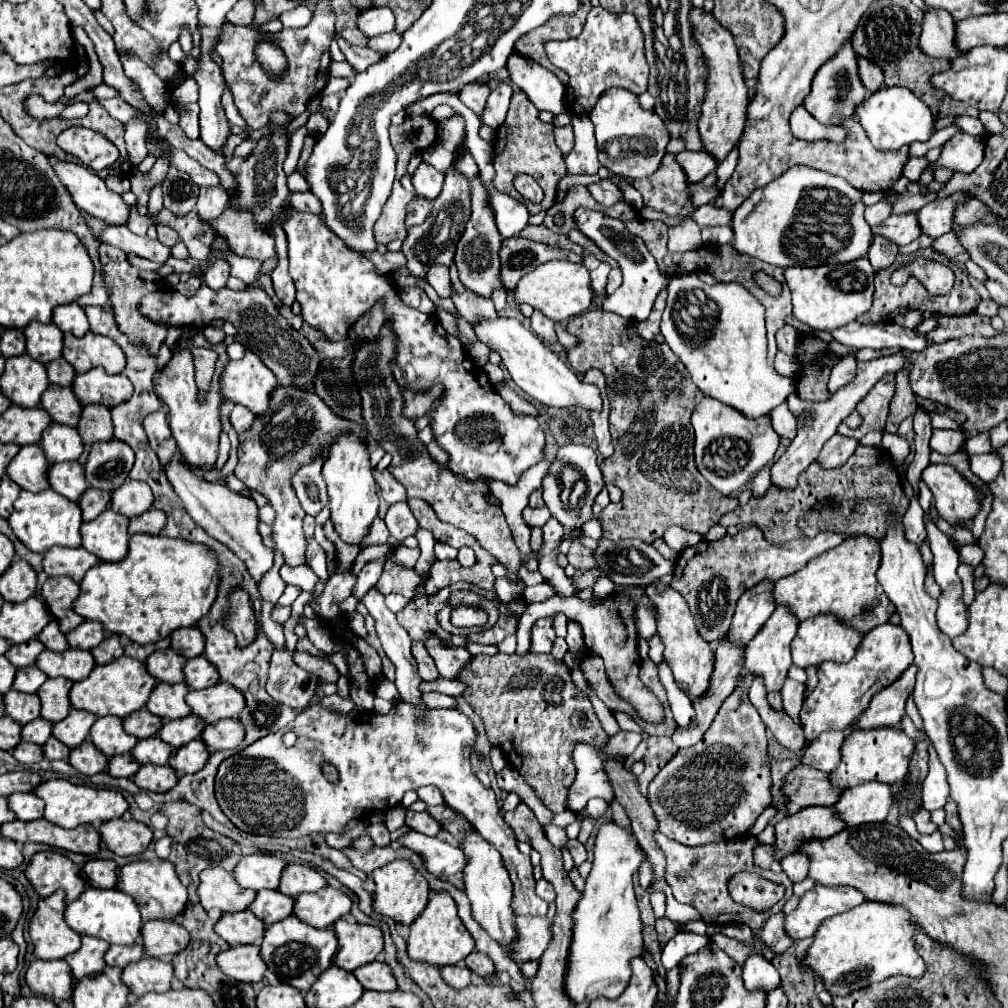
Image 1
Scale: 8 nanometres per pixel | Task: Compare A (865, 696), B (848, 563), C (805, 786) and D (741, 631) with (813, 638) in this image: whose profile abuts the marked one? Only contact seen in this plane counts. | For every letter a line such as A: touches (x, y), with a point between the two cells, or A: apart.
A: touches (843, 662)
B: touches (838, 621)
C: apart
D: apart

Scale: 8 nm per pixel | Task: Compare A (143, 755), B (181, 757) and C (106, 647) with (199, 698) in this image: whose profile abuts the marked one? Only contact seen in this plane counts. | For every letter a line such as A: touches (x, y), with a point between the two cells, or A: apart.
A: apart
B: apart
C: apart

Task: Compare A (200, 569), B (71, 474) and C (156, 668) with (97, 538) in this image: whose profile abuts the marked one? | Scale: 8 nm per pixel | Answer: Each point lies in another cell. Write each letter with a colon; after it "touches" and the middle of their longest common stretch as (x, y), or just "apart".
A: touches (123, 557)
B: apart
C: apart

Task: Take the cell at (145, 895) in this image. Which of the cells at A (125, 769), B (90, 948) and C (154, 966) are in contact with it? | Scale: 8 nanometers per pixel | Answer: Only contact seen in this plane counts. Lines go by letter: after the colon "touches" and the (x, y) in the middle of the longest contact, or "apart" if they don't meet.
A: apart
B: apart
C: apart

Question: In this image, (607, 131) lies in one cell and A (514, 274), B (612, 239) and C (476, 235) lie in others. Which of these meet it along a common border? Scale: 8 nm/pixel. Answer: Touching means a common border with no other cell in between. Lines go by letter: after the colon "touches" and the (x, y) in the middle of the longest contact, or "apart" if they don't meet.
A: apart
B: apart
C: apart

